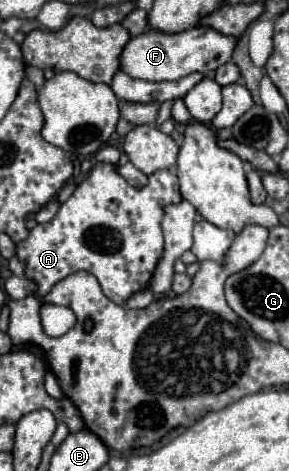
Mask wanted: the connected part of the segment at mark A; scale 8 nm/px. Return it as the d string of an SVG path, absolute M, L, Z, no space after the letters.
M96 162L88 174L88 178L76 186L74 194L60 206L56 216L46 224L36 224L28 238L16 244L16 256L26 262L24 276L38 284L36 296L46 296L54 284L64 280L68 274L86 270L98 278L102 292L114 302L124 304L128 296L138 290L148 288L148 282L154 274L154 268L164 252L164 238L162 238L162 206L166 202L180 202L182 196L178 192L178 178L170 170L154 172L148 178L144 188L130 186L118 172L114 164Z

